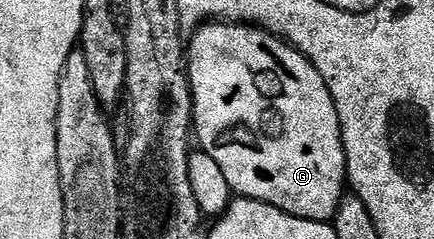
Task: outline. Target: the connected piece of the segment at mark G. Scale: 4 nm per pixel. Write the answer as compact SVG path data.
M209 21L203 27L197 27L191 32L190 42L186 47L186 66L188 68L188 83L192 87L192 122L194 124L194 139L199 150L210 153L218 166L222 168L222 177L232 187L237 196L246 199L257 199L263 203L274 205L286 213L299 219L309 219L315 223L326 223L336 218L336 210L340 200L346 194L348 182L348 166L342 141L342 129L338 121L338 109L334 109L334 97L330 97L330 89L326 89L326 81L322 81L322 73L310 65L310 61L296 48L284 42L283 39L263 31L260 27L250 27L247 23L221 23Z

